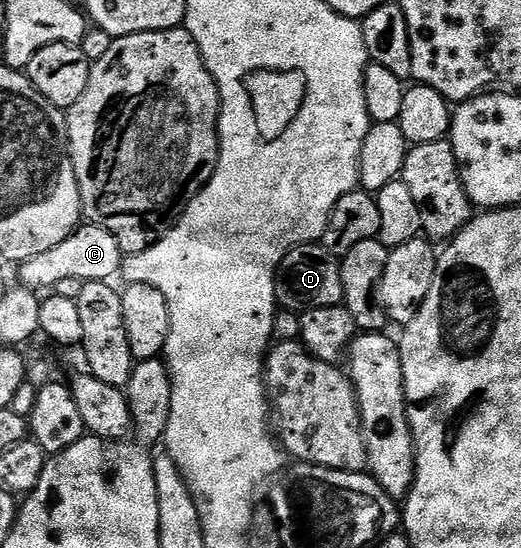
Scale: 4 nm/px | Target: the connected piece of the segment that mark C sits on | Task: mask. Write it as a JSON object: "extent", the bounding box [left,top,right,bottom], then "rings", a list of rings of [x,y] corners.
{"extent":[18,223,124,291],"rings":[[[83,223],[69,235],[69,239],[57,243],[57,247],[44,251],[42,255],[33,255],[33,259],[22,262],[18,266],[18,284],[24,289],[51,291],[54,290],[57,283],[62,283],[64,279],[70,277],[76,277],[83,282],[110,282],[115,279],[111,277],[118,278],[120,276],[124,256],[117,239],[113,239],[113,235],[109,235],[109,231],[105,231],[105,227]]]}

